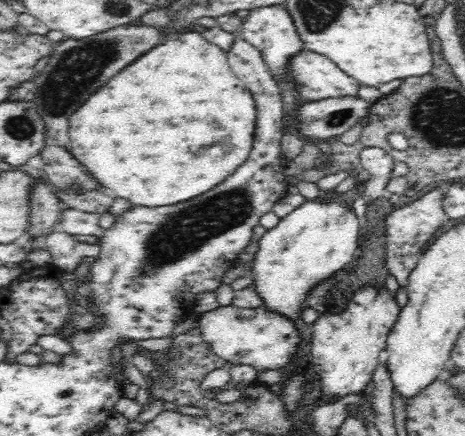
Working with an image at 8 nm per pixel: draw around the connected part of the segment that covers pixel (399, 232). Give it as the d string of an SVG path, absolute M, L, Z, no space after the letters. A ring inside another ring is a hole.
M441 188L428 191L423 198L415 199L412 203L404 203L386 216L386 267L401 288L407 286L409 274L425 253L429 240L433 240L435 232L449 220L442 207L443 194Z

